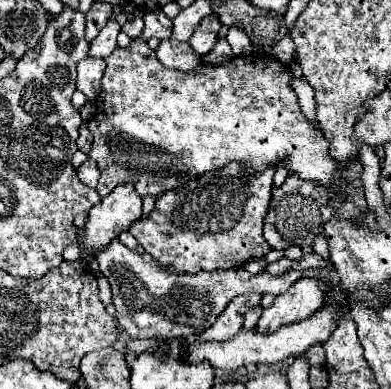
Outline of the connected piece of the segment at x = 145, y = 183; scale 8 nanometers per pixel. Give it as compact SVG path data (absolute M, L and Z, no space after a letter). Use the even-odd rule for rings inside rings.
M140 37L132 39L128 47L116 47L116 51L106 57L102 91L96 99L96 115L88 123L94 137L88 155L96 161L102 173L96 185L98 193L106 197L116 185L132 183L142 197L158 197L206 171L224 167L232 159L248 163L256 171L288 159L286 167L292 173L330 189L330 179L338 163L332 161L328 143L324 141L318 123L310 123L300 111L290 79L292 73L288 67L266 53L232 57L222 65L198 65L196 69L184 73L164 67L156 59L156 53Z

